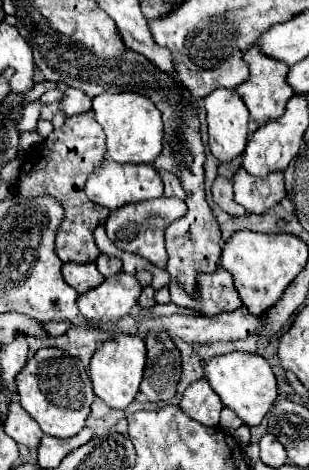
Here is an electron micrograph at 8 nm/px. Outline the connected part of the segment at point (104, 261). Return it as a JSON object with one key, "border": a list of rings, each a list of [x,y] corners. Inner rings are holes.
{"border":[[[100,254],[98,260],[96,260],[96,266],[98,270],[108,278],[108,276],[114,276],[122,270],[122,262],[118,258],[112,258],[112,256],[106,256],[106,254]]]}

